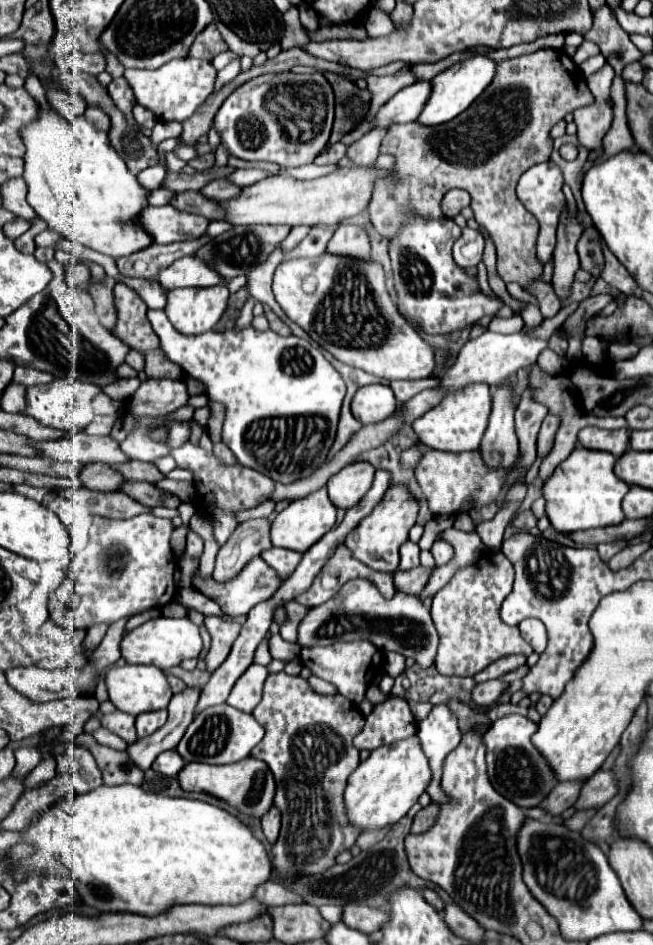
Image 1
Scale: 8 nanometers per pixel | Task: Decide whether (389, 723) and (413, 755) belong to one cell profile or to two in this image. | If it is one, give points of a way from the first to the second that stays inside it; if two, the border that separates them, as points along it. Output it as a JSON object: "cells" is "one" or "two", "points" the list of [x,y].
{"cells":"two","points":[[370,751],[374,751],[376,748],[380,748],[380,746],[394,744],[394,742],[399,742],[404,738],[408,739],[417,733]]}

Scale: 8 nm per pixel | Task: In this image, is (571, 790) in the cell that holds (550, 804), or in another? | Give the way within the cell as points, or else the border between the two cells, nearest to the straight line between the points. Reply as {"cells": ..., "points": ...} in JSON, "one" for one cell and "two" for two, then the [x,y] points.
{"cells":"one","points":[[560,799]]}

